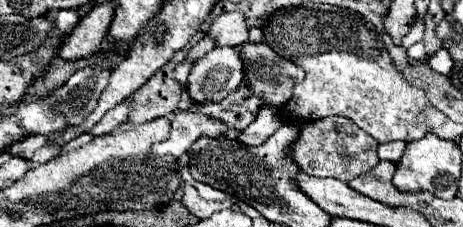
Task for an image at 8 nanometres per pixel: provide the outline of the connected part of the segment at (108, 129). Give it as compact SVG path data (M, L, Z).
M124 101L124 103L116 105L114 109L110 109L110 111L100 119L100 123L96 123L96 125L88 131L88 135L112 133L112 131L116 131L116 129L126 121L126 117L128 117L128 101Z

